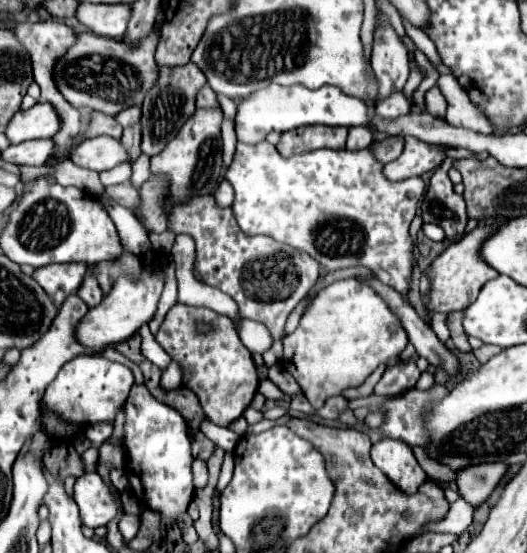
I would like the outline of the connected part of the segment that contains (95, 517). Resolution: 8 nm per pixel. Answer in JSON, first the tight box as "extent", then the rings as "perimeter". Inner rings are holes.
{"extent":[73,473,119,529],"perimeter":[[[87,473],[77,479],[73,499],[79,505],[83,525],[91,529],[107,525],[119,509],[119,501],[109,495],[107,485],[97,473]]]}

